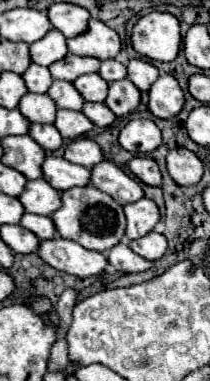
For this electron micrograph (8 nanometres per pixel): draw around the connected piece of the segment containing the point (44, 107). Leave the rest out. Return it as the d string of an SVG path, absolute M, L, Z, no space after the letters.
M31 92L21 98L19 110L33 124L35 122L37 124L53 124L55 114L57 114L57 106L55 106L55 102L51 102L51 96L31 94Z

